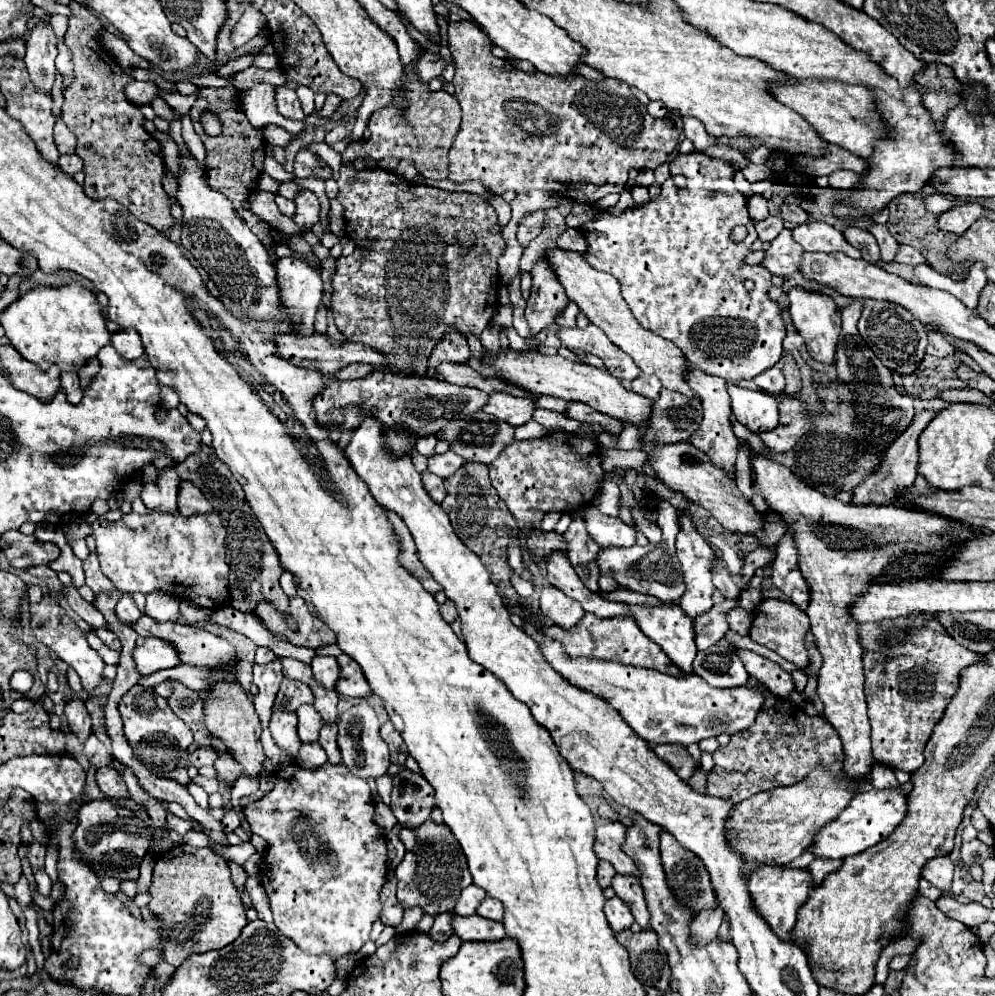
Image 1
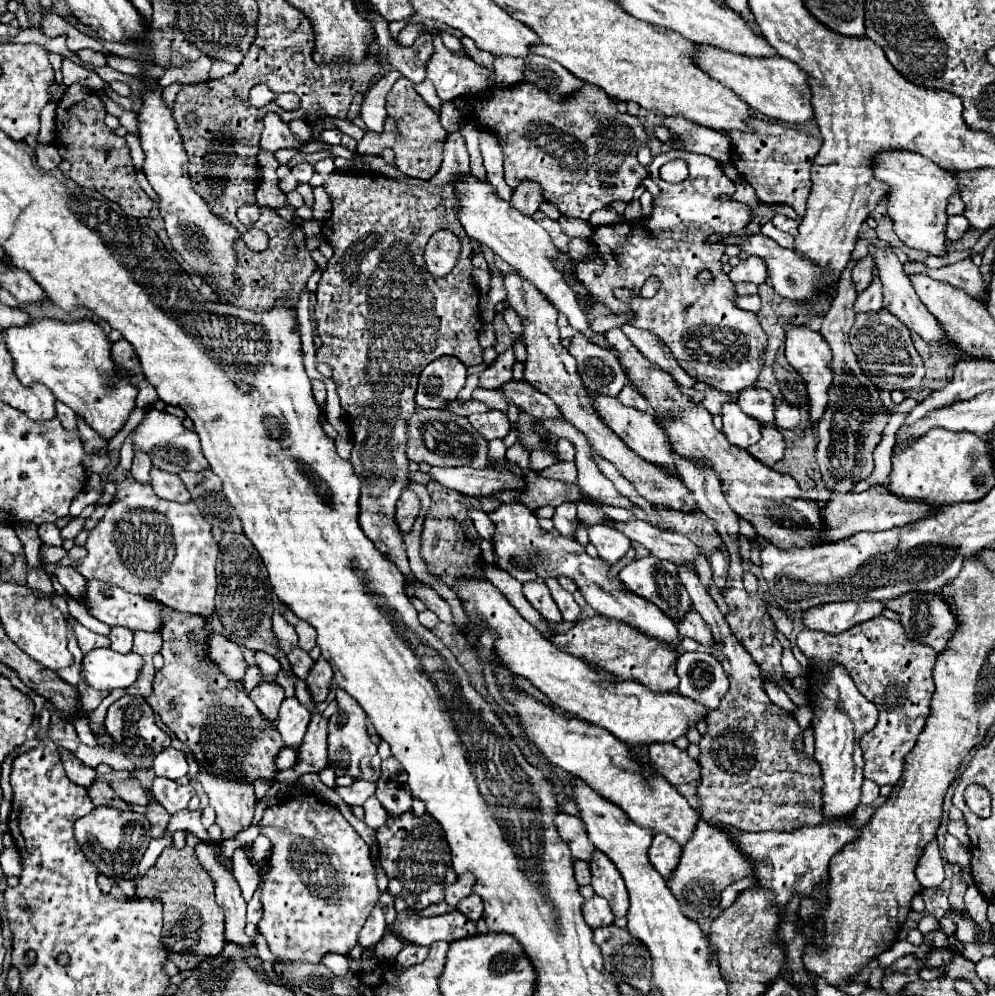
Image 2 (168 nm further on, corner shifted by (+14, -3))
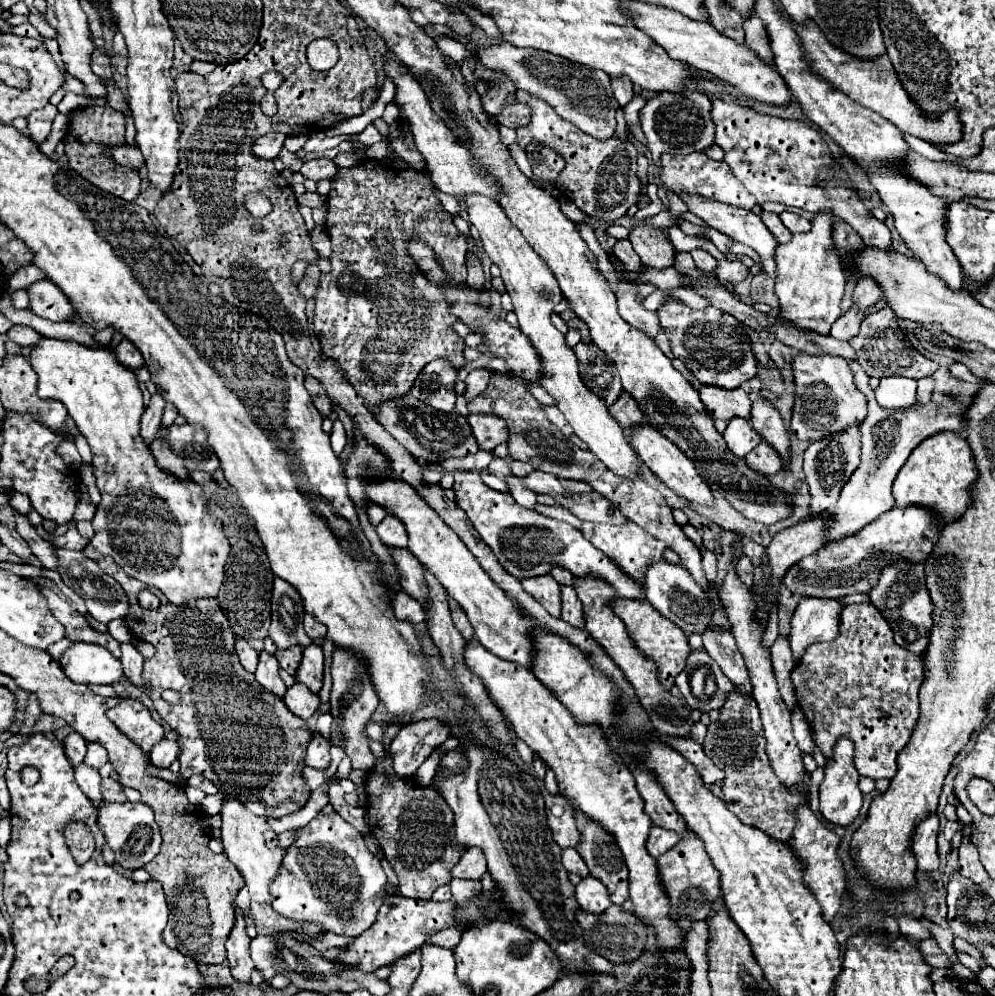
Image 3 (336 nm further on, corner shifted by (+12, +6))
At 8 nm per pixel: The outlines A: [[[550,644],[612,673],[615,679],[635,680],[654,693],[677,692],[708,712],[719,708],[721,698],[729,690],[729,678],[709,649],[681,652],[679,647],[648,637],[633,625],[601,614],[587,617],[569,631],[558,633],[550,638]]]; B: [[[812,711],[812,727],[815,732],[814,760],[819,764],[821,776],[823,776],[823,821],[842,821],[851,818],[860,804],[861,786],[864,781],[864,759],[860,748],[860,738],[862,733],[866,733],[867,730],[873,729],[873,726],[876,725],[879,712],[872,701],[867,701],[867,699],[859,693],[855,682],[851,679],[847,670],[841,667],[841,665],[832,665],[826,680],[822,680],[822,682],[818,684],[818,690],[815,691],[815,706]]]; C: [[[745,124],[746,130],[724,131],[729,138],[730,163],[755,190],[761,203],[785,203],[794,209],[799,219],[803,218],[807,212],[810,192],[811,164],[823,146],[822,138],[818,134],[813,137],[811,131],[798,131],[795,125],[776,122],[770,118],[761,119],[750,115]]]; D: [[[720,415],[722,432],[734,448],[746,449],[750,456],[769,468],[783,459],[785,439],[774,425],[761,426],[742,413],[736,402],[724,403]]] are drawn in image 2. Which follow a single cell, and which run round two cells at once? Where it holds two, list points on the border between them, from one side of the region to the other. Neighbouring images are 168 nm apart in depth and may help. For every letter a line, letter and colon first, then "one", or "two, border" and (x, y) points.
A: two, border (681, 652), (675, 665), (677, 677), (676, 691)
B: one
C: one
D: two, border (762, 426), (760, 437), (746, 450)

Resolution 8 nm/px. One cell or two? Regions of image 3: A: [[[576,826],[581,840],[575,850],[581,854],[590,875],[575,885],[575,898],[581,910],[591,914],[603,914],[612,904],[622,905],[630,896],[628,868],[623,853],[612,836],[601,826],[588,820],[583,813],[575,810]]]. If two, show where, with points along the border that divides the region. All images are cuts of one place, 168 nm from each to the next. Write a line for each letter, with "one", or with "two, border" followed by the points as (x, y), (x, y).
A: two, border (589, 875), (596, 877), (604, 885), (612, 903)

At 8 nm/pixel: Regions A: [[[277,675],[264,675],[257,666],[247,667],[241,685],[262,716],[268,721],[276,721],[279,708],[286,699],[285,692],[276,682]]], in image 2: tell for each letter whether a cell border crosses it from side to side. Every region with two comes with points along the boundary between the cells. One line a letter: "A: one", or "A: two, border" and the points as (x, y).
A: two, border (275, 682), (260, 681), (248, 693)

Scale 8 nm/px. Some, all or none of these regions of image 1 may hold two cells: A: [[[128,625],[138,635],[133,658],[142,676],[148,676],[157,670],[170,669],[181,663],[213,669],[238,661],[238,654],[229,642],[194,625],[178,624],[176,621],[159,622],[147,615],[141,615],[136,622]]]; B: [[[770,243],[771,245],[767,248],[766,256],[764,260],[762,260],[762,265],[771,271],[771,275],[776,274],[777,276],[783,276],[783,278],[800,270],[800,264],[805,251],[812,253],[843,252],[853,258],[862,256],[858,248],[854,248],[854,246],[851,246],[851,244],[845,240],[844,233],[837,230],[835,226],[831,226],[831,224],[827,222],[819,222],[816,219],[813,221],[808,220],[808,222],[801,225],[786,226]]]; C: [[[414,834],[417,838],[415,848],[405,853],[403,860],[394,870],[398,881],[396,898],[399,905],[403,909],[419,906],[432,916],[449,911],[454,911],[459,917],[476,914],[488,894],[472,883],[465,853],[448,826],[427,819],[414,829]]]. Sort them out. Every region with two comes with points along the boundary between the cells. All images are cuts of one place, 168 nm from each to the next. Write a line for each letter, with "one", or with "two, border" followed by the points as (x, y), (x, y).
A: two, border (138, 637), (155, 635), (171, 641), (177, 648), (178, 658), (182, 662)
B: two, border (792, 226), (792, 237), (805, 250)
C: two, border (471, 883), (459, 894), (453, 908), (454, 910)

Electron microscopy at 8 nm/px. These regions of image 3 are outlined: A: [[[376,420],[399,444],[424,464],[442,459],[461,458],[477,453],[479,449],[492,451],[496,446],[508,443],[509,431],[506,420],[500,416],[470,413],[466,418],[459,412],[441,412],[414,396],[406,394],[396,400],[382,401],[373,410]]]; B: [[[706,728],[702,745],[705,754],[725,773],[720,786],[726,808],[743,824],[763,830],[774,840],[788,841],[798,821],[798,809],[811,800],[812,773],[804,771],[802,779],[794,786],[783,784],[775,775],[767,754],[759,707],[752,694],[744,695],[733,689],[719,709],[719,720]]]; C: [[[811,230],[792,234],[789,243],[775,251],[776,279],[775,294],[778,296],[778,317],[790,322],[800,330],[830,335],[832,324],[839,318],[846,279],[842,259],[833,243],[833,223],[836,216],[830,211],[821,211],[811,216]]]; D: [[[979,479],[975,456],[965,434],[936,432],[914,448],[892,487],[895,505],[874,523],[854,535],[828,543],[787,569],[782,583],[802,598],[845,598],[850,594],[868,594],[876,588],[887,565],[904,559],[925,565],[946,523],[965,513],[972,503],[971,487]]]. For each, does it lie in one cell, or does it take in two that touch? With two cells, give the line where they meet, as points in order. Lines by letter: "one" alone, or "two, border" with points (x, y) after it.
A: two, border (467, 418), (471, 433), (479, 448)
B: one
C: one
D: two, border (894, 506), (912, 503), (921, 504), (931, 508), (945, 523)

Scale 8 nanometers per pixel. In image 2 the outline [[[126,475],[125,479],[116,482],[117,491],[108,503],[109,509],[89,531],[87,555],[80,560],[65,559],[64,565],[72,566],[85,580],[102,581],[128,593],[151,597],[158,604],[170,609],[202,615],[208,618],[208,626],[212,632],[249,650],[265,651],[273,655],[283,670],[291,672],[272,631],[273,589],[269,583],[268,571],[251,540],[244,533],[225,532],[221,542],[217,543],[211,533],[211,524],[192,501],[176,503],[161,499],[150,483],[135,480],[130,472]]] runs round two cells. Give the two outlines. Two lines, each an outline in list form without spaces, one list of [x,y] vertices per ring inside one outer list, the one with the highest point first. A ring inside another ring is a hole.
[[[130,472],[126,475],[125,479],[116,482],[117,491],[108,503],[109,509],[89,531],[87,555],[80,560],[65,559],[64,565],[72,566],[85,580],[112,584],[128,593],[151,597],[158,604],[170,609],[210,618],[216,605],[216,564],[220,552],[220,547],[211,533],[211,524],[192,501],[176,503],[161,499],[150,483],[135,480]]]
[[[225,532],[220,541],[218,543],[220,552],[216,564],[218,579],[216,605],[214,613],[208,618],[210,630],[249,650],[265,651],[273,655],[283,670],[291,672],[290,665],[284,654],[280,652],[277,638],[272,631],[273,589],[259,552],[244,533]]]

